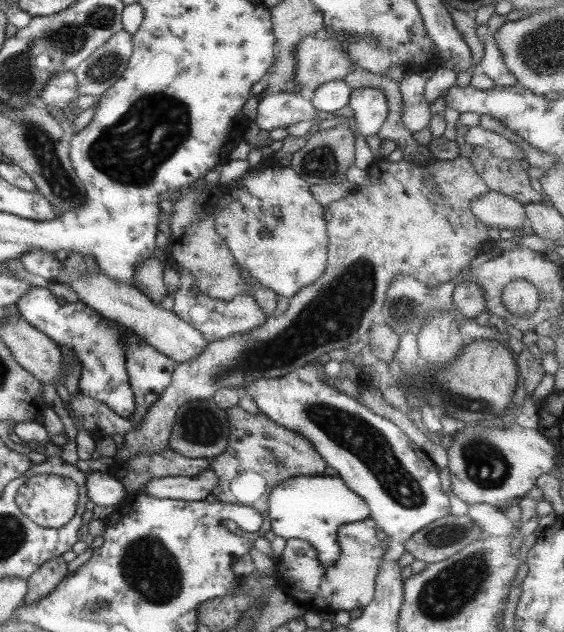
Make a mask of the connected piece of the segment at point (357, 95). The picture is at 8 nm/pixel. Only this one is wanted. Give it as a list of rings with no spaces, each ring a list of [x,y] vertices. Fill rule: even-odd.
[[[377,88],[352,90],[347,106],[353,111],[353,121],[363,137],[375,135],[387,115],[385,94]]]

